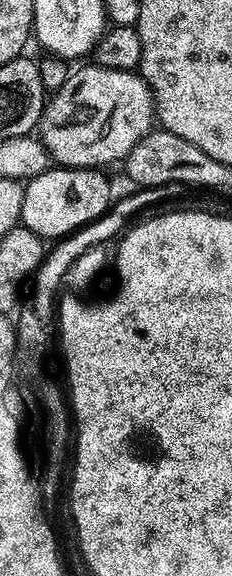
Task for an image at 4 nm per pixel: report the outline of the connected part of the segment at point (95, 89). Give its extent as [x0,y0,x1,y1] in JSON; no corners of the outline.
[39,62,155,169]

